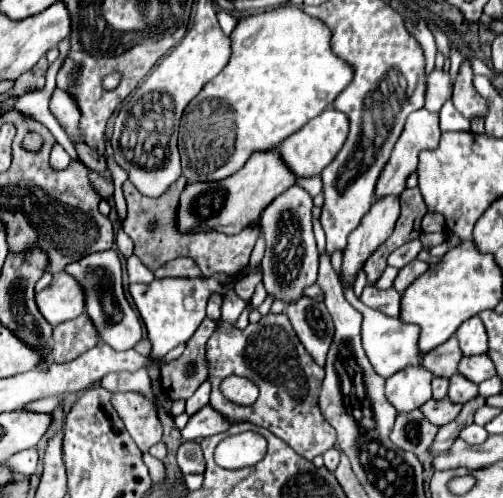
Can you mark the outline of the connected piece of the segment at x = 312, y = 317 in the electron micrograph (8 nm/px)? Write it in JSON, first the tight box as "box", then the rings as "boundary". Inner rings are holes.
{"box":[286,297,336,367],"boundary":[[[302,297],[300,301],[288,305],[286,315],[304,349],[320,367],[324,367],[328,347],[332,345],[332,335],[336,331],[326,305],[316,299]]]}

